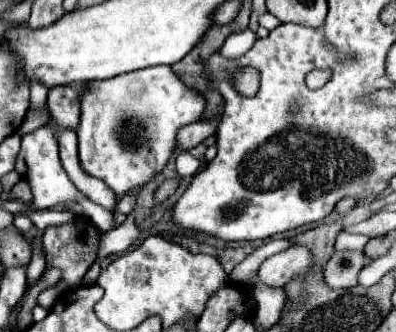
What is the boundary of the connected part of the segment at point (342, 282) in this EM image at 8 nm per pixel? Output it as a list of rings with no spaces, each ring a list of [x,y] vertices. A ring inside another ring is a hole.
[[[334,251],[334,255],[324,265],[324,279],[332,289],[354,287],[358,285],[358,273],[364,263],[364,253],[342,253]]]

